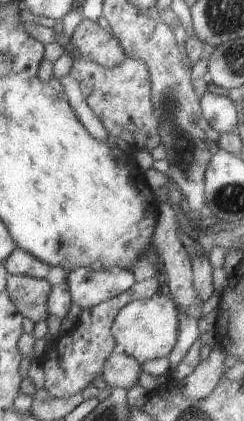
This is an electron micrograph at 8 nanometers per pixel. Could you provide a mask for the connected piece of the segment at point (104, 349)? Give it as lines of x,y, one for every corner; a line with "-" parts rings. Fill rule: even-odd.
160,276
145,280
144,282
138,281
134,287
128,290
128,292
125,292
122,296
118,296
118,298
109,300
108,302
103,302
99,307
83,310
82,314
77,319
78,324
74,331
72,333
68,332
63,337
60,337
60,340
58,340
52,348
47,349
43,355
47,379
45,388
54,399
72,399
76,394
85,393
86,388
89,386
94,386
94,381
97,378
101,377
104,379
104,372
106,372
108,361
112,358
114,348
116,348
118,344
115,332
113,331
118,315
130,303
140,299
154,298
157,292
161,292
161,286
162,282
160,281

